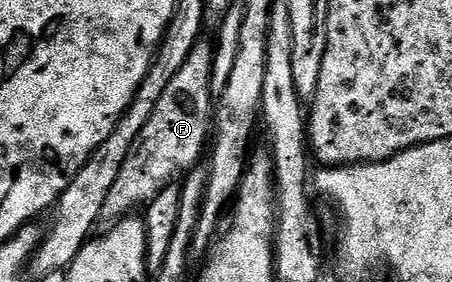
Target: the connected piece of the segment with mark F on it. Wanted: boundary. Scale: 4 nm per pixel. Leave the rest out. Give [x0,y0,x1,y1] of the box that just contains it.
[104,41,214,221]

